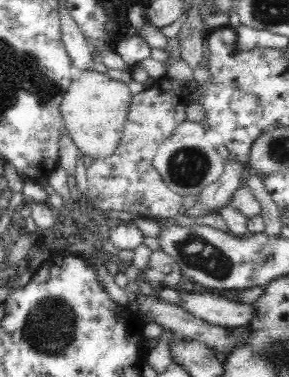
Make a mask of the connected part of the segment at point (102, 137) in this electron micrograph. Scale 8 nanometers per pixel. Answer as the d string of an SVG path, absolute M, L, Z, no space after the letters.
M95 68L83 71L80 77L71 80L59 111L69 137L84 157L90 157L95 162L115 153L123 137L131 100L127 83L111 79Z

